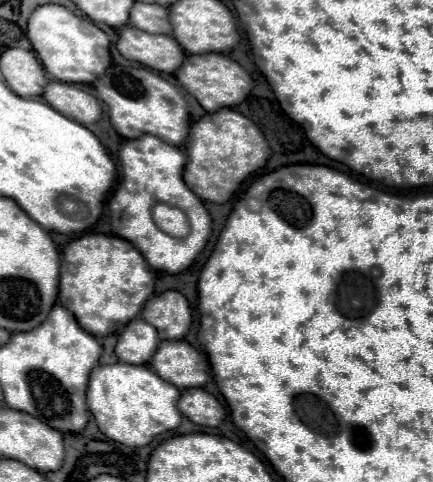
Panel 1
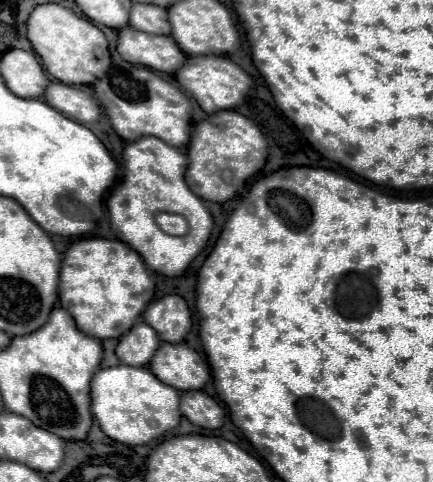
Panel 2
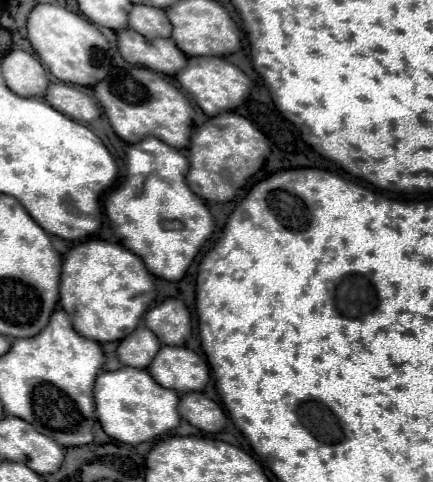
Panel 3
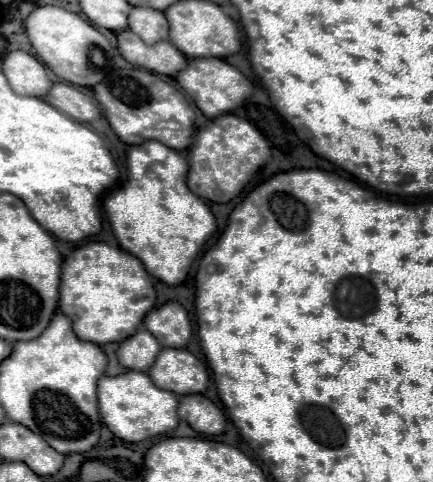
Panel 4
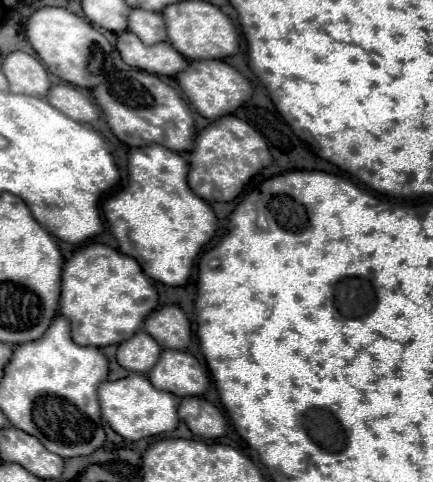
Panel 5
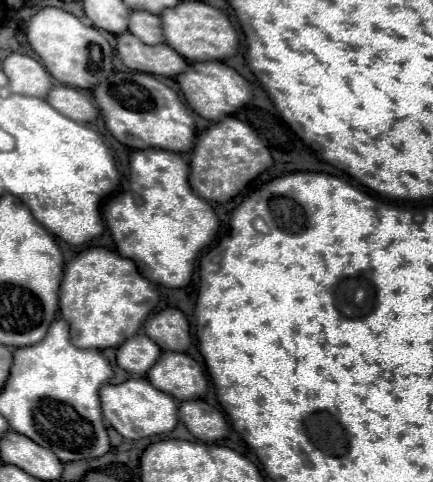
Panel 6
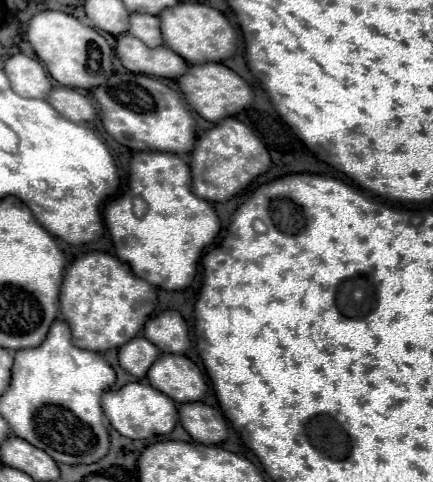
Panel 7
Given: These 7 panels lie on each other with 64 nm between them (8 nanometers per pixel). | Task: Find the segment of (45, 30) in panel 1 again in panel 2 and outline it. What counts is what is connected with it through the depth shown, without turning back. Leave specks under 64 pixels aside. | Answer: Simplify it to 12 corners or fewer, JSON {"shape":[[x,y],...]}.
{"shape":[[40,4],[28,40],[64,84],[94,84],[108,42],[88,18]]}

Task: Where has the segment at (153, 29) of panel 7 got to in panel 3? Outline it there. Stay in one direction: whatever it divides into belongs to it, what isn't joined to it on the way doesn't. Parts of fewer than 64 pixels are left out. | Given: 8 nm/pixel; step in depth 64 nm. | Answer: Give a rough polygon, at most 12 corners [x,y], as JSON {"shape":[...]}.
{"shape":[[136,4],[128,26],[148,40],[170,38],[164,10]]}

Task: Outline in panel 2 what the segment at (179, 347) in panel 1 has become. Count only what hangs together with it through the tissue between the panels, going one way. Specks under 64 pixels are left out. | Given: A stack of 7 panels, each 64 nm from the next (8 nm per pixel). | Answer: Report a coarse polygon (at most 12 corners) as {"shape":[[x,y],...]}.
{"shape":[[160,344],[150,370],[182,392],[202,390],[206,360],[186,344]]}

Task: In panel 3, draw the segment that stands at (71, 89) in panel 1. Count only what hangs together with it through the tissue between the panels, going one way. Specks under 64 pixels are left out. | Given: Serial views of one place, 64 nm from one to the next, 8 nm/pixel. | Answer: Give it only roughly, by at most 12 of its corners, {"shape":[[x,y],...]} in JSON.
{"shape":[[50,84],[46,102],[76,122],[100,116],[96,98]]}

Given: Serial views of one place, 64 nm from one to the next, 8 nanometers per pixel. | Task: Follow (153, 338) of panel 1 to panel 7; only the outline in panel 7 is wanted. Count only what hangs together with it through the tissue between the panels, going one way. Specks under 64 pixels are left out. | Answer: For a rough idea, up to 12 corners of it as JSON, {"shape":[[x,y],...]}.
{"shape":[[144,336],[120,346],[118,360],[128,374],[144,378],[158,348]]}

